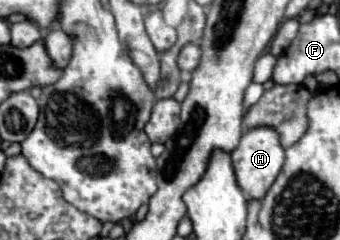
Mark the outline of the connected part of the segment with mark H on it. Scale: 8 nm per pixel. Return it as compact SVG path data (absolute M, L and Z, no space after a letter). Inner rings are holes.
M254 126L242 134L240 144L232 150L232 164L238 178L240 188L248 194L248 198L262 198L284 164L284 146L280 144L280 134L272 126Z

